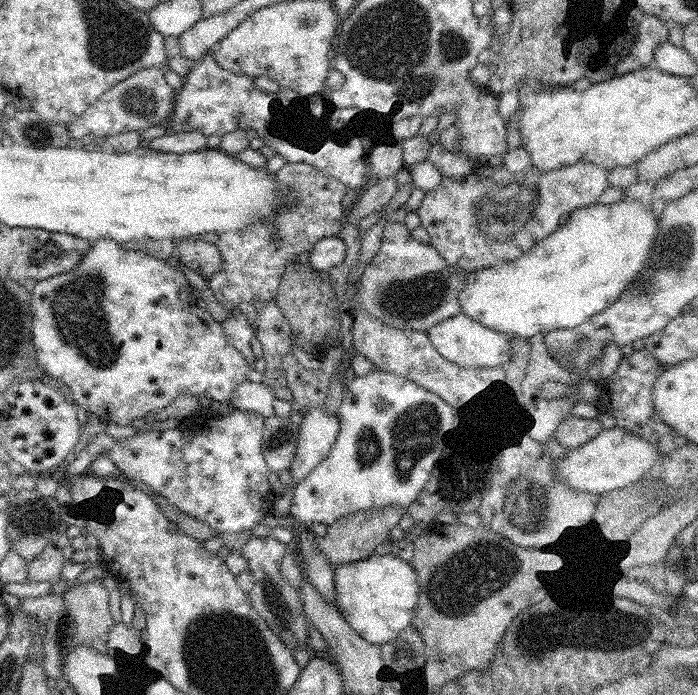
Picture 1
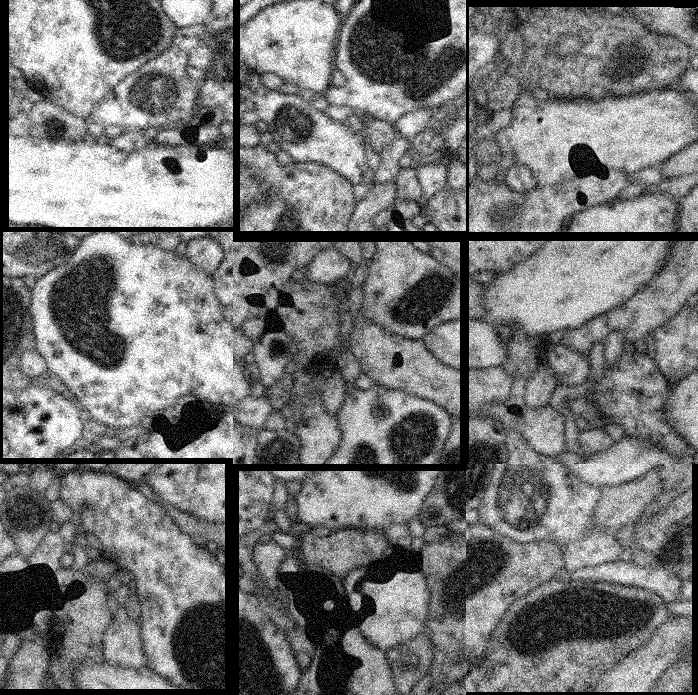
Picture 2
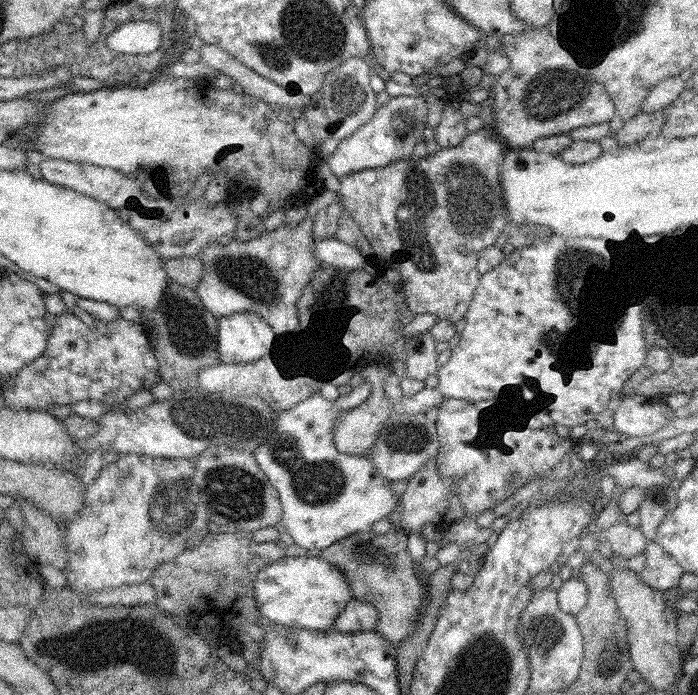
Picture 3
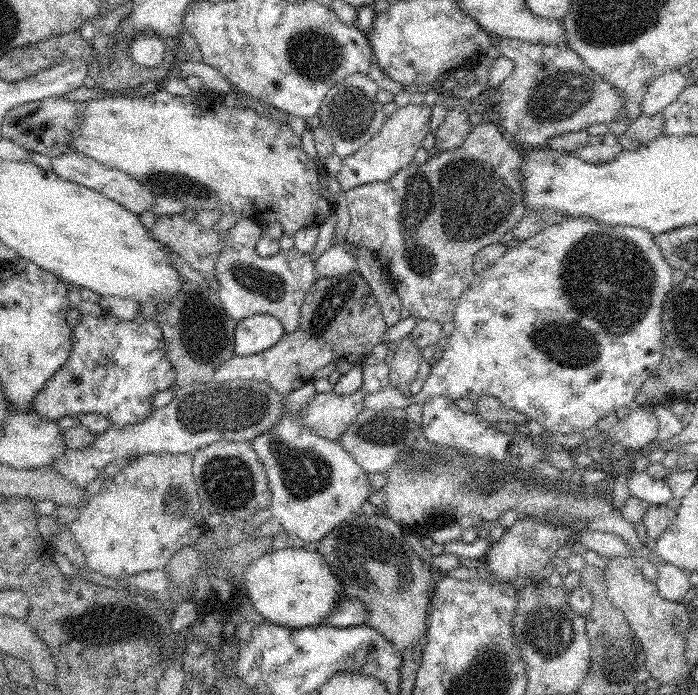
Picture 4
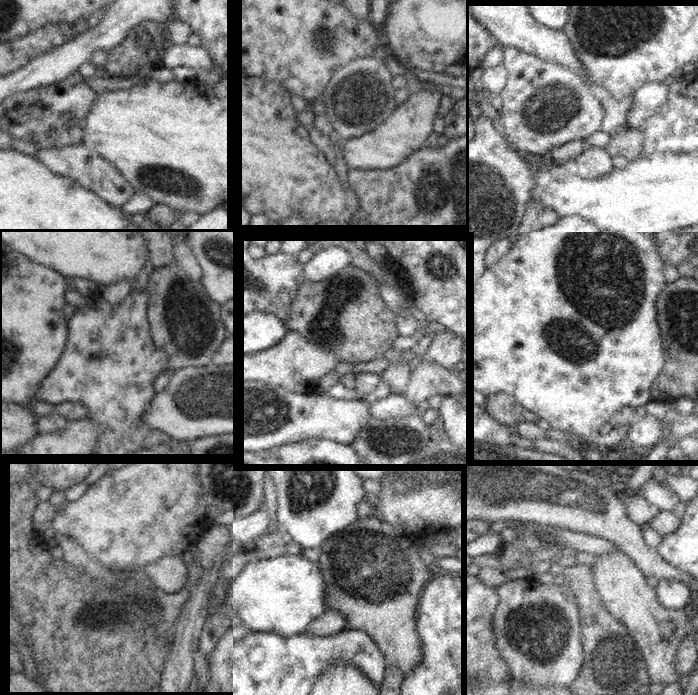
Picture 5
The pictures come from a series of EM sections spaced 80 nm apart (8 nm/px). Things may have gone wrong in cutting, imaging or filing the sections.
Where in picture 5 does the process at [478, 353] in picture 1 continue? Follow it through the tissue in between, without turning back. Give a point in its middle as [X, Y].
[256, 332]

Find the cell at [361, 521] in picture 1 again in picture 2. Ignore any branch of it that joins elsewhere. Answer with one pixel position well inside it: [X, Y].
[345, 550]

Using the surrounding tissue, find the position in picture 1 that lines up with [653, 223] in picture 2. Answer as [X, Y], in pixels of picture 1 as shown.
[647, 224]

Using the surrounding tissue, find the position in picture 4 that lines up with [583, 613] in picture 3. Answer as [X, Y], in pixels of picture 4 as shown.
[592, 617]

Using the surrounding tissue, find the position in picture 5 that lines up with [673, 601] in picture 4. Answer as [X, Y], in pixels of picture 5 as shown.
[671, 607]

